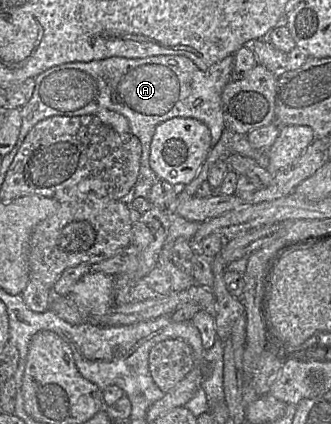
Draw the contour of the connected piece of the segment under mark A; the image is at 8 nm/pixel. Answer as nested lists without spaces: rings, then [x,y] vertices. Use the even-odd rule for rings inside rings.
[[[158,55],[138,59],[110,57],[90,62],[65,63],[52,67],[34,78],[35,88],[33,95],[20,108],[22,125],[17,143],[22,144],[33,126],[51,116],[78,117],[88,114],[96,115],[100,109],[117,112],[128,120],[130,133],[140,140],[142,146],[140,170],[134,185],[134,197],[148,199],[152,186],[158,180],[158,177],[149,165],[150,145],[157,125],[174,117],[196,118],[209,128],[212,146],[217,144],[225,129],[221,94],[224,87],[231,81],[233,64],[234,56],[230,55],[207,70],[201,70],[185,56]]]

